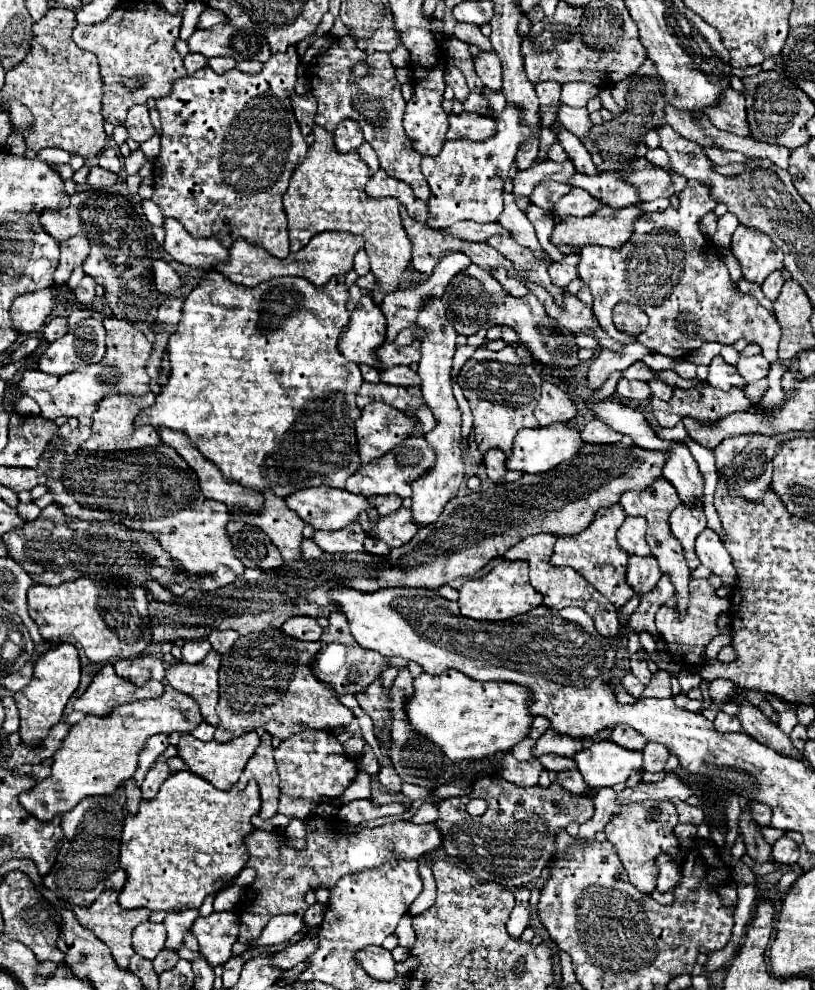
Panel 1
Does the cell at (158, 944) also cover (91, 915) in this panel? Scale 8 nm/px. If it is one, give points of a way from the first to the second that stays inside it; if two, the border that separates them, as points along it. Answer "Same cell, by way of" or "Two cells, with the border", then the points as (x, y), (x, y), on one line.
Two cells, with the border (135, 953), (131, 941), (133, 931), (141, 923), (149, 921)

